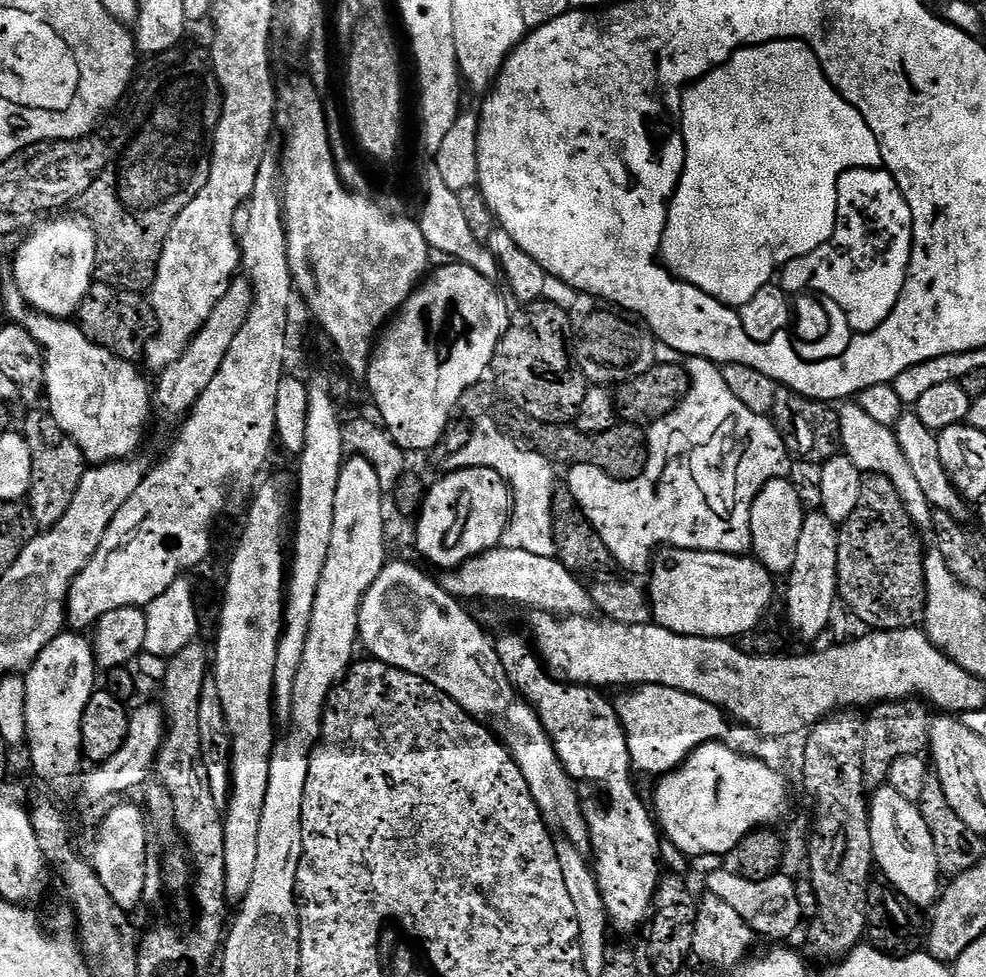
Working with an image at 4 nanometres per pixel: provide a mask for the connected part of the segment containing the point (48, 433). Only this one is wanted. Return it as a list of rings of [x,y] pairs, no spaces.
[[[34,412],[27,416],[22,434],[32,452],[32,485],[29,488],[28,505],[39,529],[48,531],[65,517],[74,500],[78,486],[85,476],[88,463],[81,448],[58,426],[47,412]]]

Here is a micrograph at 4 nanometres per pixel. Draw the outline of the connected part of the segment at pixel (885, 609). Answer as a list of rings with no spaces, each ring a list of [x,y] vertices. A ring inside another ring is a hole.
[[[867,475],[864,480],[860,505],[852,517],[857,518],[855,537],[862,548],[838,548],[837,595],[850,608],[851,612],[869,629],[875,631],[892,631],[919,627],[925,616],[925,548],[912,523],[904,503],[893,488],[893,484],[882,475]]]

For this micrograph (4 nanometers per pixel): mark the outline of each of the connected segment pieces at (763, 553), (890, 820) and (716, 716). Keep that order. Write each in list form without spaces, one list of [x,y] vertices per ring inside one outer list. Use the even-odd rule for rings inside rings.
[[[781,478],[766,482],[750,506],[751,551],[773,577],[787,577],[794,566],[794,554],[798,554],[798,538],[801,537],[802,524],[806,515],[804,500],[800,492],[791,484],[791,479]]]
[[[881,786],[871,793],[870,796],[870,807],[868,809],[868,821],[870,822],[870,838],[872,839],[872,859],[874,861],[875,867],[878,869],[885,881],[891,884],[901,896],[905,896],[910,903],[916,905],[917,909],[928,910],[935,905],[936,901],[940,899],[940,894],[942,891],[942,873],[940,867],[938,866],[938,854],[934,854],[934,838],[930,838],[930,826],[926,826],[926,818],[922,818],[919,807],[910,802],[906,802],[906,798],[902,798],[902,794],[898,794],[898,790],[887,786]]]
[[[642,684],[629,692],[632,692],[629,696],[618,700],[616,713],[620,716],[632,767],[637,773],[649,772],[652,778],[659,778],[680,767],[698,746],[728,738],[729,721],[724,710],[714,703],[661,684]],[[640,735],[664,736],[664,740],[636,740]]]

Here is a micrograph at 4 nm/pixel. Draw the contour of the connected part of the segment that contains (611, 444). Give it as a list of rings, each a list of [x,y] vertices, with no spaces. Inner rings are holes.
[[[504,406],[500,416],[498,415],[498,423],[500,430],[506,433],[519,448],[542,454],[542,458],[552,461],[556,466],[560,464],[564,464],[563,466],[574,464],[598,466],[598,470],[602,470],[616,480],[630,480],[641,475],[650,463],[649,437],[645,429],[638,424],[617,422],[612,429],[591,436],[582,434],[577,428],[568,424],[538,422],[538,418],[530,418],[530,414],[526,414],[521,408],[511,406]]]

